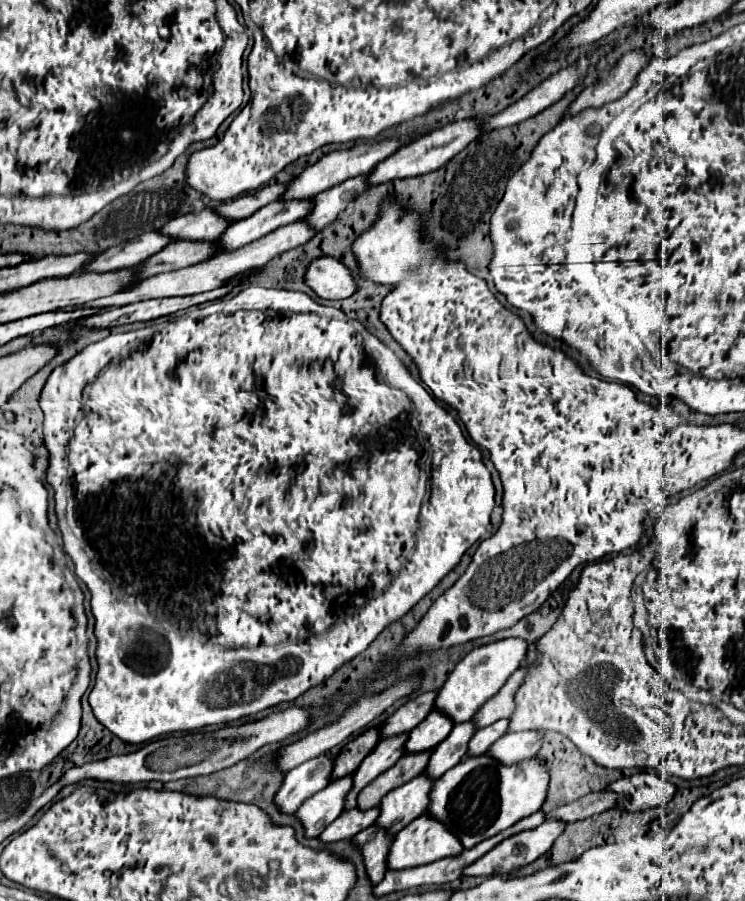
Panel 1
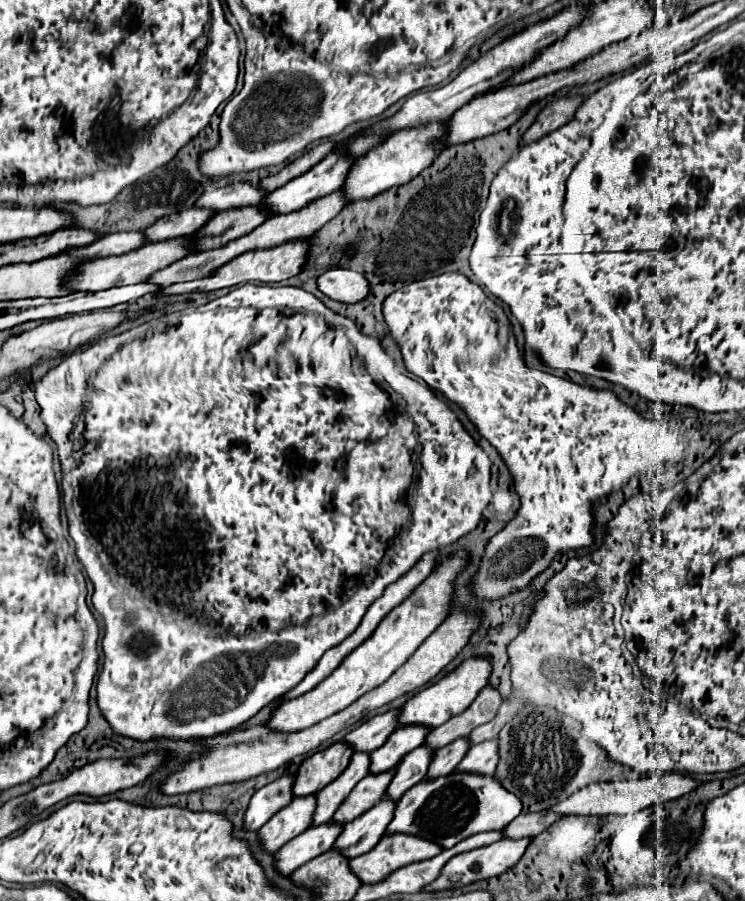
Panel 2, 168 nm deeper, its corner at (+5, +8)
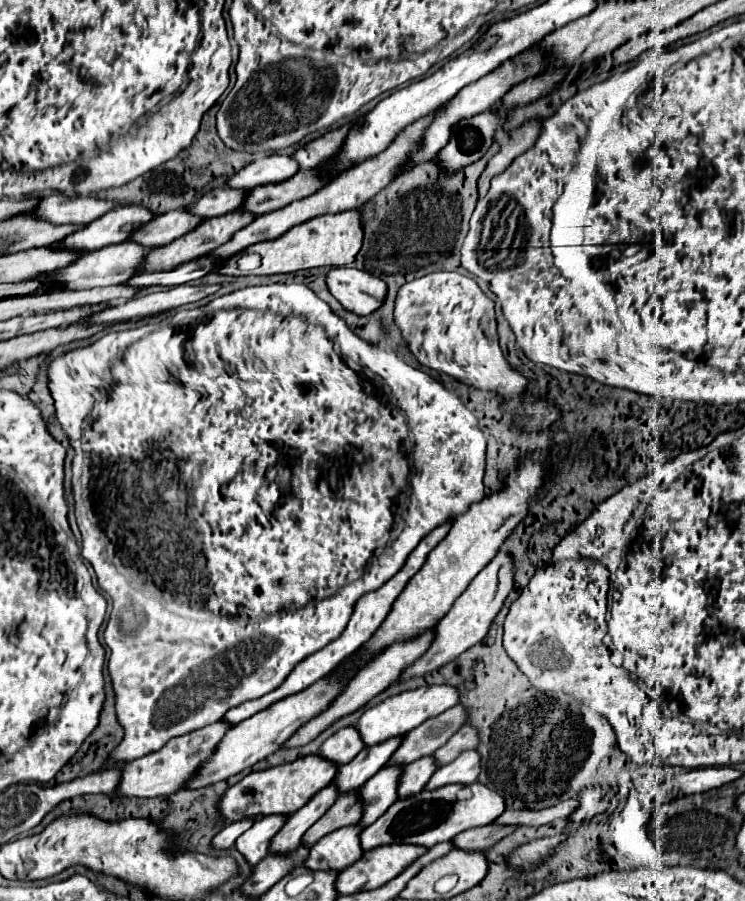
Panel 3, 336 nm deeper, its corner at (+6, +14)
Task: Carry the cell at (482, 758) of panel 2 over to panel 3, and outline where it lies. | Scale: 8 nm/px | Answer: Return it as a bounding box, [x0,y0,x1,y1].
[426,750,480,790]

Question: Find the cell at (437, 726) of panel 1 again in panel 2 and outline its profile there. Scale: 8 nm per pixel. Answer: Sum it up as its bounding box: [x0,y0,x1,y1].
[369,726,429,774]

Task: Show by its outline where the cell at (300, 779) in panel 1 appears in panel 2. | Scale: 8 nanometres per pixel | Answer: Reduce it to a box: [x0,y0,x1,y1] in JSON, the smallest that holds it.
[243,774,293,830]

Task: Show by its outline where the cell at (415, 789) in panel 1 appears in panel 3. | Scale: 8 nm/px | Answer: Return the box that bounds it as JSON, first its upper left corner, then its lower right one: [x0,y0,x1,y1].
[304,826,362,870]

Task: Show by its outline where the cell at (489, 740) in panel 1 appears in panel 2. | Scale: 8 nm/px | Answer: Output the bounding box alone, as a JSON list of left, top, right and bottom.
[425,738,469,780]

